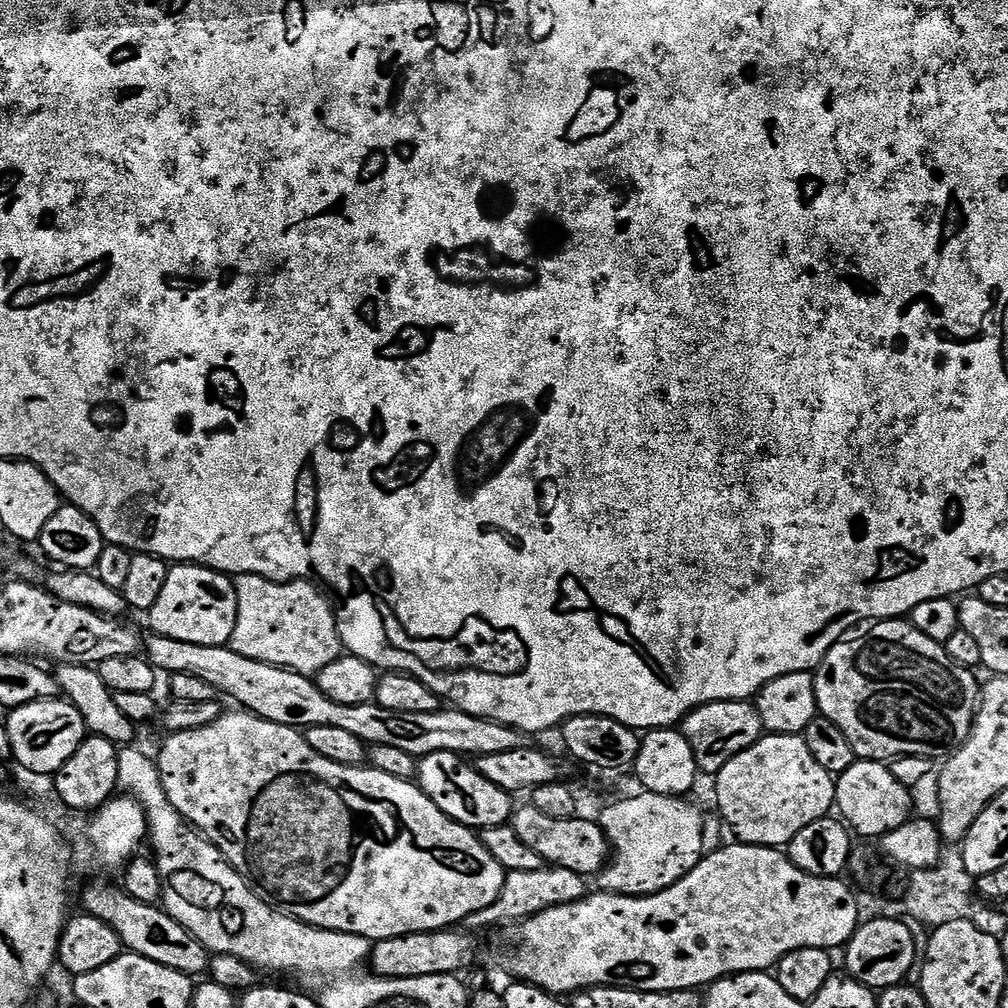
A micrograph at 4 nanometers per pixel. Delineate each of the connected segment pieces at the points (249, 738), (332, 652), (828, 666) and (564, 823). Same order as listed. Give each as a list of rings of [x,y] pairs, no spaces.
[[[247,710],[236,711],[240,712],[229,711],[205,728],[171,733],[167,737],[168,741],[160,748],[158,767],[166,798],[170,798],[174,810],[178,810],[180,816],[204,839],[212,843],[245,880],[255,885],[273,908],[278,908],[287,916],[293,916],[295,920],[315,928],[364,936],[368,941],[375,942],[409,936],[415,932],[451,929],[464,921],[468,915],[489,907],[498,898],[506,873],[502,866],[498,866],[498,862],[494,862],[494,854],[486,850],[486,846],[473,829],[457,820],[451,820],[442,810],[438,810],[432,799],[413,781],[390,778],[390,774],[382,774],[382,770],[371,766],[356,767],[331,761],[312,749],[297,729],[275,724],[261,716],[253,716]]]
[[[237,576],[234,583],[238,618],[230,647],[238,654],[305,674],[322,671],[342,655],[336,629],[337,613],[333,605],[332,608],[328,605],[329,597],[315,583],[303,580],[277,582],[261,576]]]
[[[907,619],[881,620],[869,628],[865,636],[853,635],[834,645],[815,669],[819,715],[846,734],[854,754],[862,760],[891,762],[900,756],[927,756],[936,762],[951,756],[972,733],[982,691],[981,685],[976,685],[977,673],[954,662],[944,645],[926,638]]]
[[[525,806],[513,811],[510,821],[514,834],[538,854],[542,854],[545,865],[576,871],[582,877],[592,878],[601,873],[610,859],[610,847],[607,835],[595,819],[559,820],[541,814],[538,809]]]

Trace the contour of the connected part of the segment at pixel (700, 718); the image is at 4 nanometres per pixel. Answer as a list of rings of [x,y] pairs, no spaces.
[[[715,700],[703,704],[684,717],[682,731],[686,742],[690,742],[690,750],[694,750],[697,769],[709,774],[720,772],[730,758],[738,758],[742,750],[750,750],[750,746],[754,746],[765,735],[764,723],[755,703],[746,700]]]

